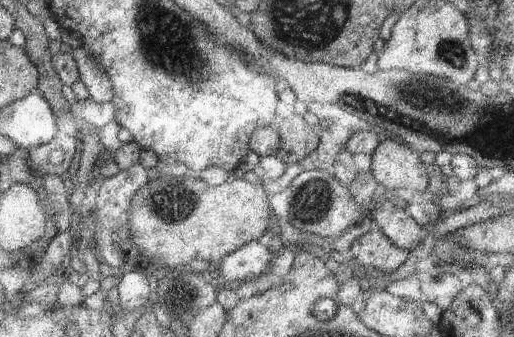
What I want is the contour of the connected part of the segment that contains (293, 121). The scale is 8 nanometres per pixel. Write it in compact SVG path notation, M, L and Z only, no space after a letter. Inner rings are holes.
M292 116L282 124L282 148L277 157L286 164L302 162L302 158L316 152L321 139L302 116Z

